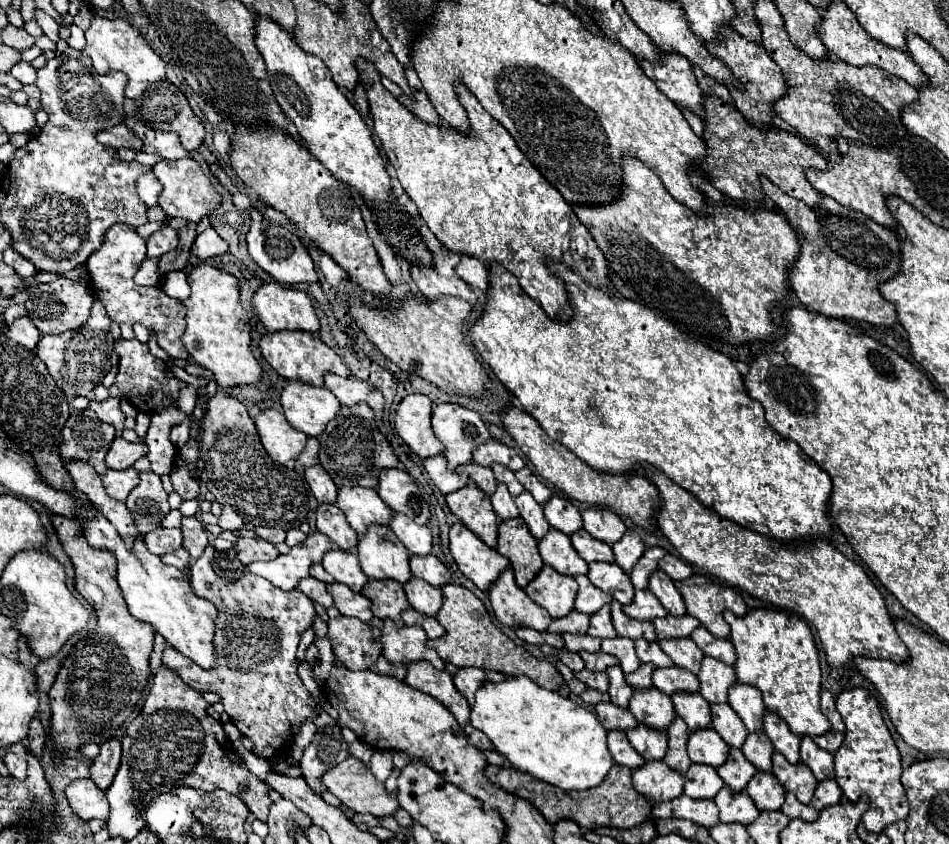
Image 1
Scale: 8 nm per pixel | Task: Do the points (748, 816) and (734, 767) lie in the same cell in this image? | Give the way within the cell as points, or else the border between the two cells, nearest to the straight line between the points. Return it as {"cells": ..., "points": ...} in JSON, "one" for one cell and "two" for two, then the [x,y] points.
{"cells":"two","points":[[723,784],[726,784],[727,788],[731,789],[731,792],[742,792],[746,790]]}

